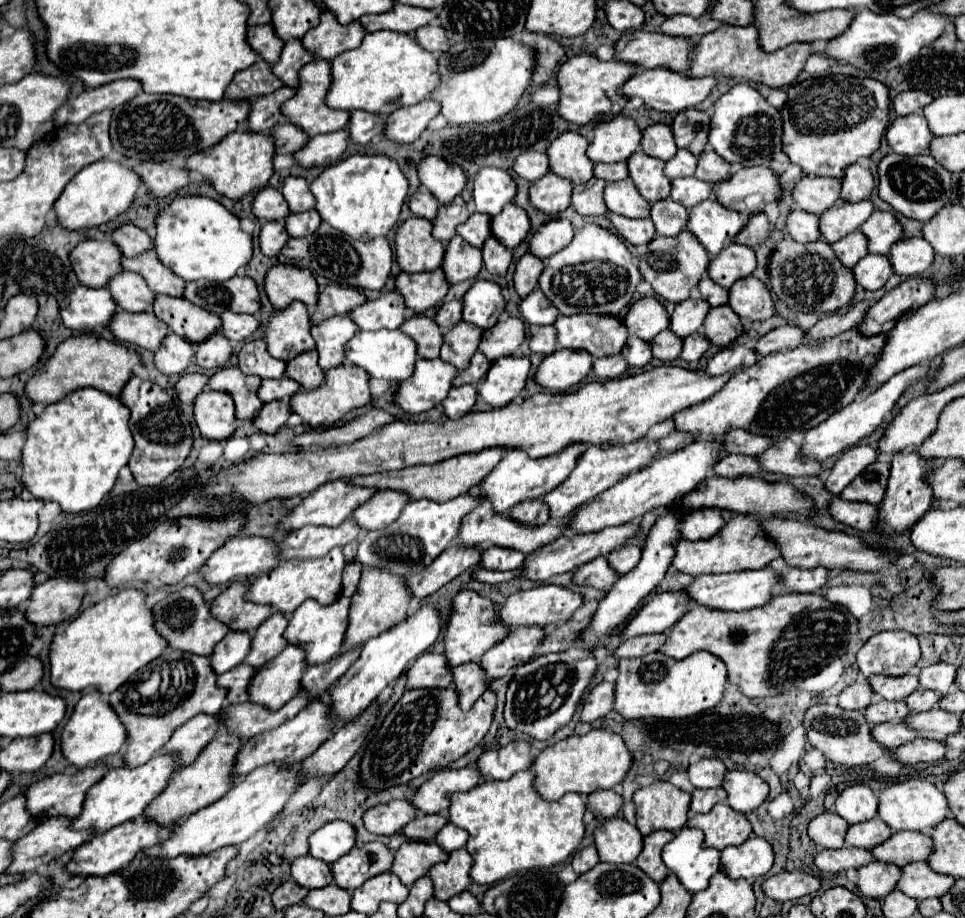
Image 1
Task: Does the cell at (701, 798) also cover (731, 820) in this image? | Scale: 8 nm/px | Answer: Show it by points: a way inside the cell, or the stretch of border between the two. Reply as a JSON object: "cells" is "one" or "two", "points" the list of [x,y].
{"cells":"two","points":[[690,814],[709,813],[718,803],[727,803]]}

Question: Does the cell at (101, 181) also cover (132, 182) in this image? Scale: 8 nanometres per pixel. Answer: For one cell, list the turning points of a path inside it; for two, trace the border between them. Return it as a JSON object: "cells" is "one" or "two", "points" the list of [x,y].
{"cells":"one","points":[[117,181]]}

